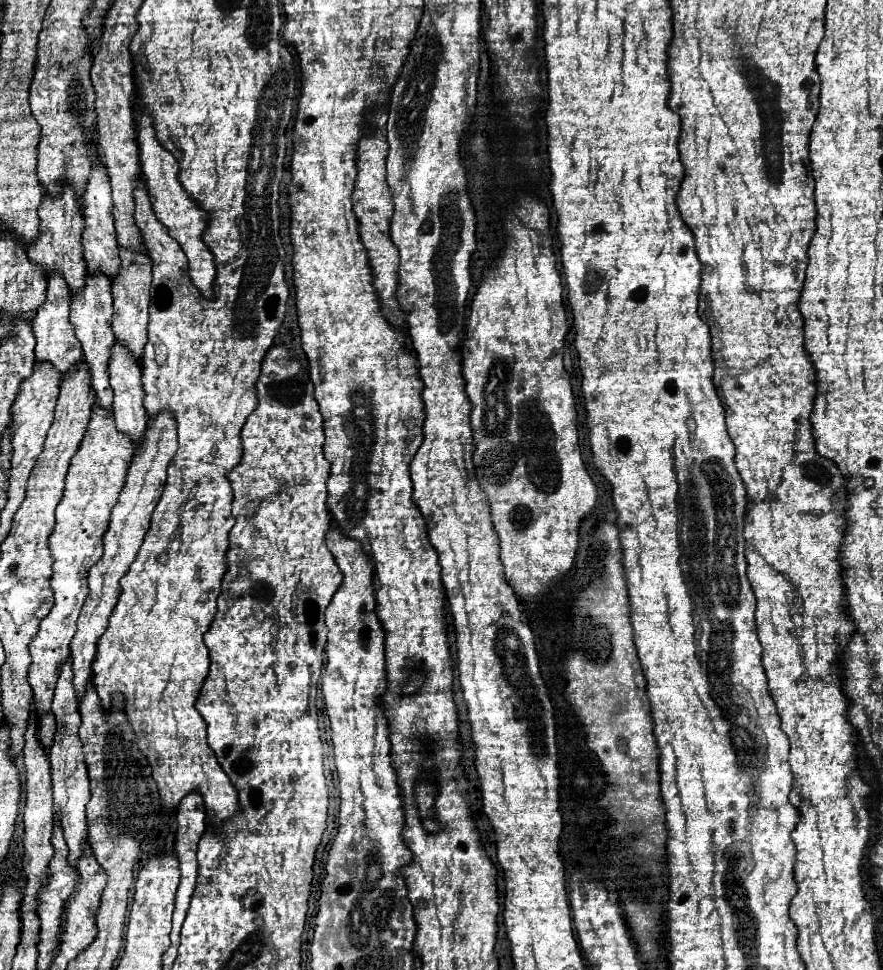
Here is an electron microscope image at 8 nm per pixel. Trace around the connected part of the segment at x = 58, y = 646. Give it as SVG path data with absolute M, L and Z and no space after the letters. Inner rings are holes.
M93 405L85 437L79 443L79 449L73 455L71 465L69 465L63 499L61 499L61 503L57 505L57 511L55 511L57 513L57 525L55 525L55 531L53 531L53 535L49 539L49 549L51 549L51 557L53 557L51 589L55 593L55 605L53 605L51 613L41 621L39 633L35 635L35 639L29 645L31 657L33 657L33 663L29 667L29 685L33 687L33 693L35 693L35 705L37 705L37 713L39 713L39 739L43 743L45 751L51 749L53 731L55 731L55 719L53 719L53 713L51 713L53 689L55 689L61 665L65 663L65 659L69 655L69 643L71 643L71 639L73 639L73 635L77 631L79 611L81 611L81 607L83 607L83 603L87 599L87 573L103 555L103 535L105 535L107 525L109 525L111 509L117 503L117 495L121 493L121 487L125 483L125 475L127 475L129 463L133 459L133 451L135 451L135 447L133 447L129 435L117 431L115 419L113 419L113 411L105 411L103 407Z

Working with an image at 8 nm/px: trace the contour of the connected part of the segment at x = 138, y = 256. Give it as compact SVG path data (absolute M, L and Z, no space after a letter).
M119 247L119 257L121 257L121 267L111 281L113 287L113 333L115 337L133 353L135 359L141 359L143 343L145 343L145 327L149 321L149 285L151 285L151 259L141 253L141 251L131 251L125 247Z

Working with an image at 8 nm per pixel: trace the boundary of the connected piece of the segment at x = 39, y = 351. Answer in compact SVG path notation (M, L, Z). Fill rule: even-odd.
M49 271L49 275L47 275L47 299L37 309L37 315L33 319L33 333L37 339L35 359L53 363L61 373L67 373L75 363L81 361L81 343L77 343L75 329L69 321L69 303L71 303L69 287L67 287L61 271Z

